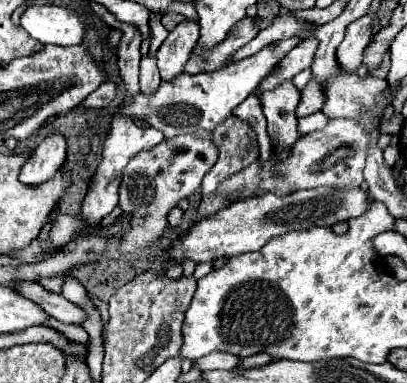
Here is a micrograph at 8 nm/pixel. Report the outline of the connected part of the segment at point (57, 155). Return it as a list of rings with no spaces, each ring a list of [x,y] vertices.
[[[50,130],[40,146],[34,150],[32,158],[24,164],[20,172],[20,182],[40,184],[50,180],[66,158],[66,136],[58,130]]]

